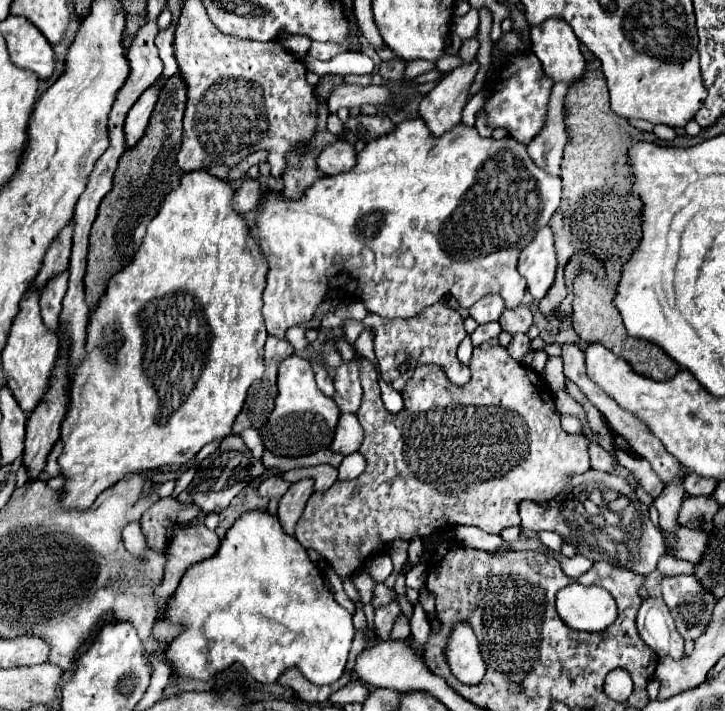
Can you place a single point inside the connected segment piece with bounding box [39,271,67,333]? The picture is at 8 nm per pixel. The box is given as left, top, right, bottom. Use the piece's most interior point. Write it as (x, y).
(53, 294)

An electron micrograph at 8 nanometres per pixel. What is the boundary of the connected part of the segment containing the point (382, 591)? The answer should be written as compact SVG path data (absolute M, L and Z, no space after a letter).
M377 583L375 585L375 603L373 603L373 607L375 605L389 605L389 603L399 603L399 597L397 597L397 593L395 593L395 589L393 587L387 587L385 583Z

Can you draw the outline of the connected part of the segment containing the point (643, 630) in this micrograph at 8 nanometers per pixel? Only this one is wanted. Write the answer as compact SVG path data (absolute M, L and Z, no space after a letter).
M661 599L643 601L637 615L637 631L657 655L669 655L679 661L685 657L685 641L677 633L675 621Z

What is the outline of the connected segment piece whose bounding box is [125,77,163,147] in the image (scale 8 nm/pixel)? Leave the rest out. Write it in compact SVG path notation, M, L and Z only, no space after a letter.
M161 77L149 85L147 91L141 93L139 101L131 107L127 119L125 119L125 139L127 139L127 147L133 147L137 145L137 141L141 139L145 127L147 127L147 121L149 121L149 115L155 107L155 101L157 101L157 93L161 89Z

